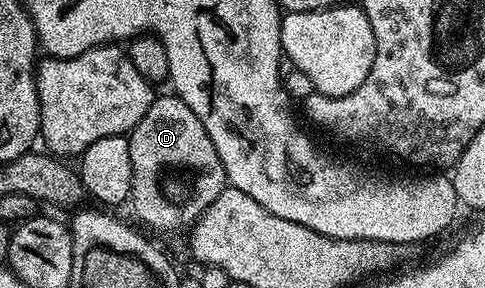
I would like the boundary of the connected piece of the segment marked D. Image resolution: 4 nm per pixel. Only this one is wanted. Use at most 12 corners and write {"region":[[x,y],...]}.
{"region":[[155,96],[129,132],[130,207],[184,232],[227,186],[198,115]]}

